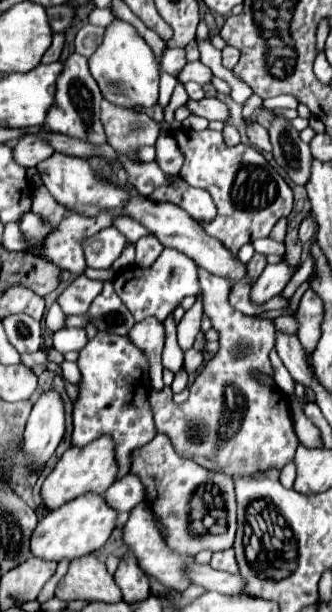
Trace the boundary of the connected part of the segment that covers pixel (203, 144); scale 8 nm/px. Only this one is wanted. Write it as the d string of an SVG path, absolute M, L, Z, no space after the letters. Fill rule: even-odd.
M179 129L177 133L173 133L173 137L185 157L179 177L191 187L205 189L217 207L217 217L211 223L205 223L203 229L211 237L223 241L223 245L229 247L233 253L237 253L239 247L245 243L253 243L255 239L267 237L273 225L281 217L287 217L291 213L291 187L255 147L243 143L229 147L223 141L223 135L211 129Z

